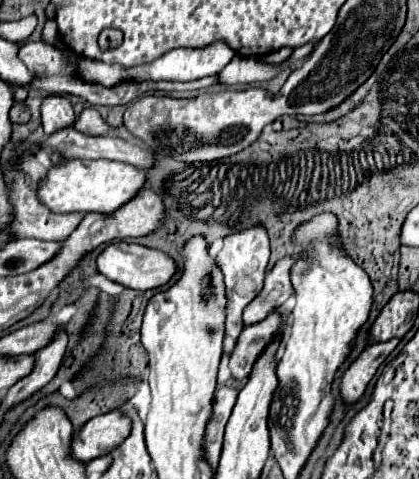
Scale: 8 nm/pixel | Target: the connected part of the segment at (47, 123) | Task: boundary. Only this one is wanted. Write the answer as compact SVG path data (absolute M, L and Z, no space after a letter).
M47 96L41 104L41 120L45 134L53 134L61 126L71 126L75 122L75 112L65 96Z

